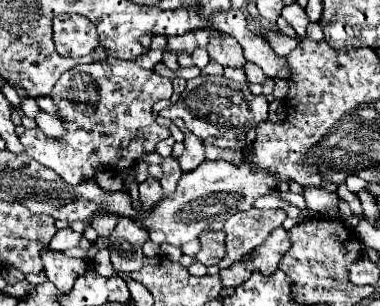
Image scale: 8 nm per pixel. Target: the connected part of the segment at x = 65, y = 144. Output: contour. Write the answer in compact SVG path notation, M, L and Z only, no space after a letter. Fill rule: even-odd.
M105 58L77 64L57 80L51 94L69 134L63 138L47 138L37 128L25 130L19 140L33 160L55 170L65 182L75 186L83 178L93 176L97 166L107 166L117 172L133 166L141 154L153 152L159 140L169 138L171 130L155 124L151 108L157 100L171 98L171 94L169 78L153 70L143 70L129 60Z

